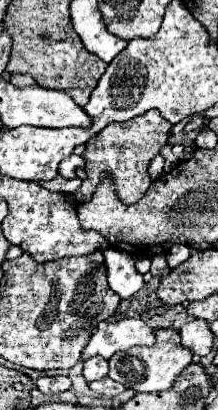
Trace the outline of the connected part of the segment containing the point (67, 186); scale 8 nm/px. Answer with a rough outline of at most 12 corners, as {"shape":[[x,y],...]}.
{"shape":[[62,176],[40,182],[54,192],[76,192],[82,180],[66,180]]}

